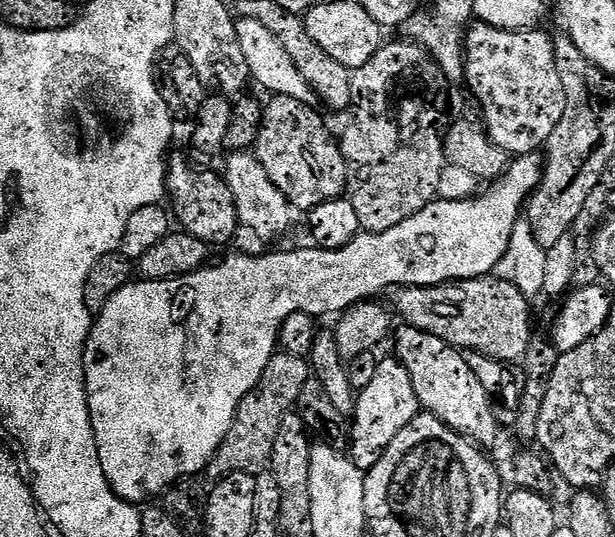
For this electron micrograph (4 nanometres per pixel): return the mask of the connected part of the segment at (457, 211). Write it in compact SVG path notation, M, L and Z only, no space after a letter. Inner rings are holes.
M539 152L526 153L517 156L504 170L504 174L487 186L488 189L479 195L465 201L434 200L425 209L418 211L410 219L398 223L398 227L390 227L390 231L381 233L365 233L360 231L360 224L353 205L348 198L336 198L320 204L309 212L310 229L313 239L324 249L300 249L297 253L264 253L261 257L247 257L244 253L236 253L225 261L209 263L204 268L187 273L181 277L175 277L169 281L145 281L133 280L122 286L102 307L102 311L95 314L92 330L88 333L88 342L84 348L84 382L88 392L88 406L90 407L90 419L96 432L98 443L98 459L102 463L102 471L110 483L112 490L123 501L141 503L147 497L159 498L165 491L173 488L177 483L185 479L192 479L195 473L203 474L215 457L222 439L226 439L226 431L236 418L238 407L242 399L258 383L262 371L266 371L266 363L270 363L272 354L277 352L280 339L280 328L290 315L305 313L317 319L323 319L327 313L339 315L344 310L356 305L360 301L379 298L379 293L387 294L401 285L443 285L445 281L468 281L471 277L487 277L495 270L497 263L507 253L507 245L510 243L511 232L514 231L515 221L522 217L522 210L532 193L540 186L544 177L544 157Z

